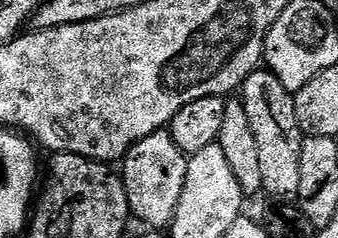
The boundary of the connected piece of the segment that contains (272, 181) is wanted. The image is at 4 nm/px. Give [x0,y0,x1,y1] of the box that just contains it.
[242,70,304,201]

